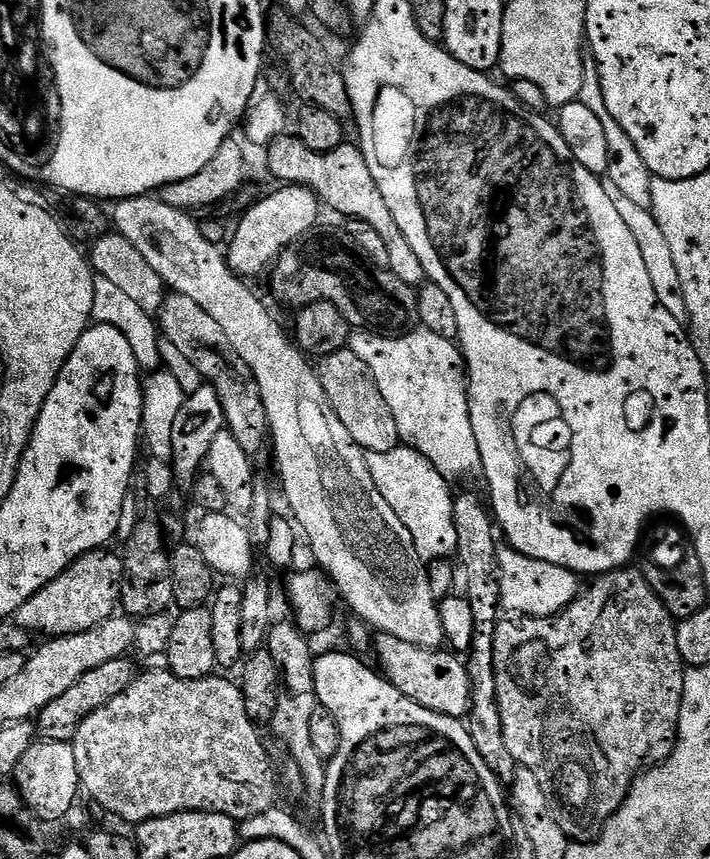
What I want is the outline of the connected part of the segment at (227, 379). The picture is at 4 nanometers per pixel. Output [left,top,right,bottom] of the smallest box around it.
[158,292,268,454]

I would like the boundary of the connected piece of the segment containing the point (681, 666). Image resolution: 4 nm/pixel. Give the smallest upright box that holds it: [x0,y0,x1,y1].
[494,566,686,842]

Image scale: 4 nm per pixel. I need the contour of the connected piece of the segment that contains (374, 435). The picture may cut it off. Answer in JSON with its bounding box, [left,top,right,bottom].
[318,347,401,453]

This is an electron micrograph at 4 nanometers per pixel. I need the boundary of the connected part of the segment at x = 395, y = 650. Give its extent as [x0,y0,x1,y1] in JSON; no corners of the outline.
[374,633,472,720]

